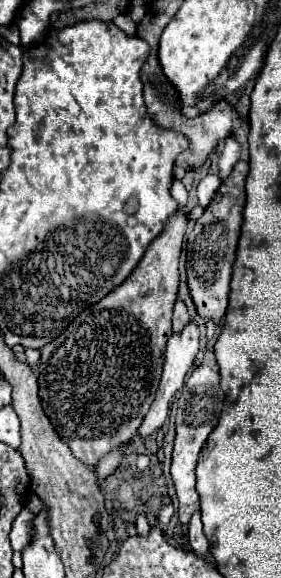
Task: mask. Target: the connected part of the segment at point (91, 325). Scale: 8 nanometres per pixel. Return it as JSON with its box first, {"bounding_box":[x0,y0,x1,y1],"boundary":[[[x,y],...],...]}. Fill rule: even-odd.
{"bounding_box":[37,212,187,470],"boundary":[[[175,212],[169,218],[165,230],[149,244],[145,256],[133,274],[121,284],[121,288],[111,290],[97,306],[83,310],[69,324],[65,334],[57,336],[41,350],[37,378],[43,410],[61,440],[71,448],[73,456],[79,458],[89,470],[95,470],[105,454],[125,446],[137,436],[139,426],[143,424],[143,418],[155,398],[163,372],[165,344],[173,332],[171,316],[179,286],[179,256],[185,228],[187,218],[181,212]]]}

